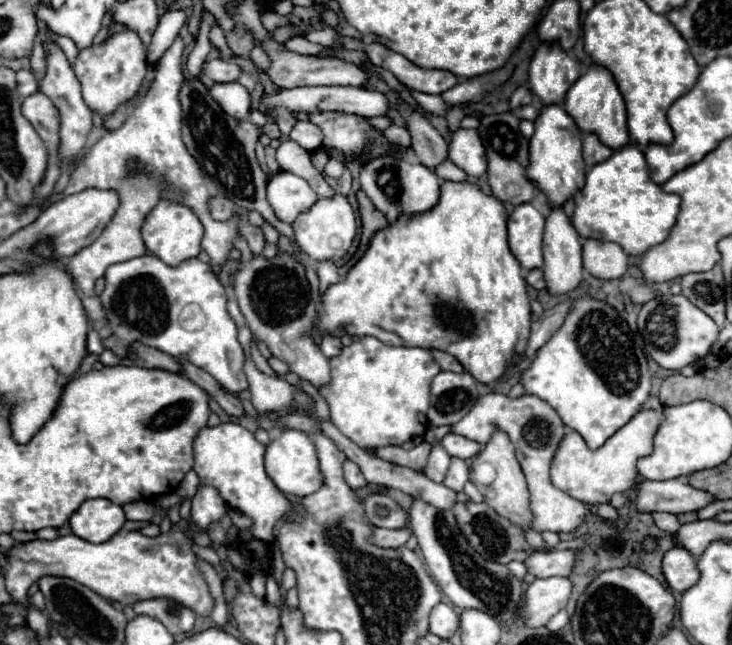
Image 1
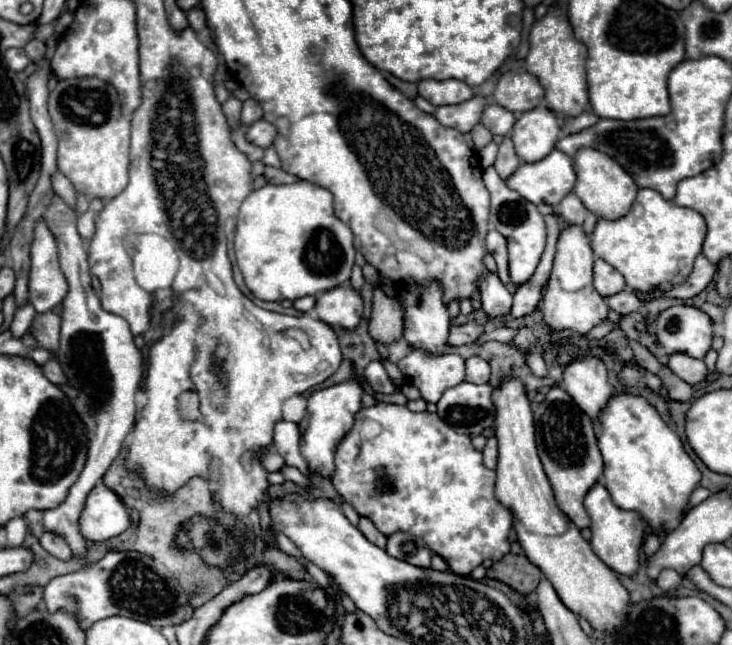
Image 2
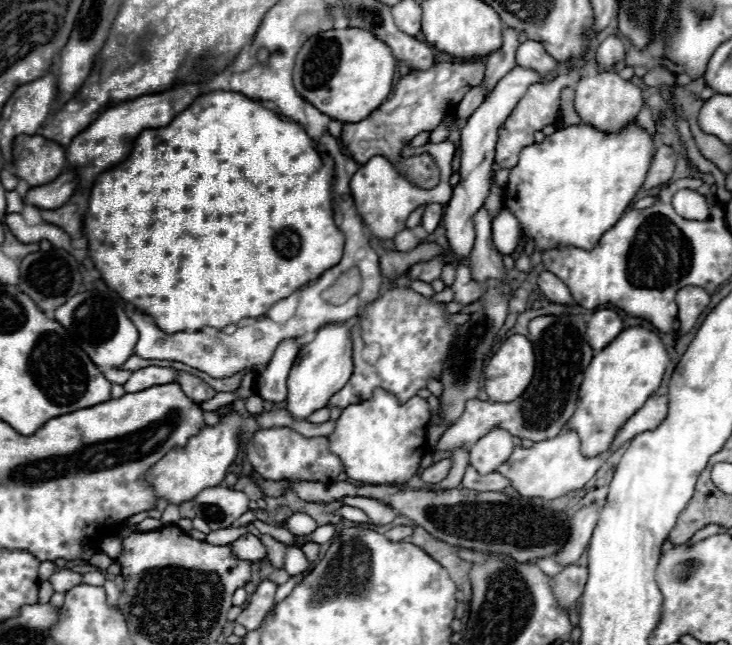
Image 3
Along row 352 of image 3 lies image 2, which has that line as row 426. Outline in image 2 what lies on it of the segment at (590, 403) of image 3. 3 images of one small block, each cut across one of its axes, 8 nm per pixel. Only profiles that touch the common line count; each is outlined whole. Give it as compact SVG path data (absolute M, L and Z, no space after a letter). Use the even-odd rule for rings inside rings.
M628 392L614 394L610 402L600 410L596 418L596 432L598 432L598 448L604 458L602 482L606 490L610 490L614 504L622 510L640 512L656 534L660 534L662 528L666 528L666 532L674 530L674 526L678 526L678 522L684 518L684 510L688 506L692 490L700 482L700 472L696 464L690 460L690 456L684 452L682 440L676 436L676 432L666 426L656 408L644 396L634 396Z

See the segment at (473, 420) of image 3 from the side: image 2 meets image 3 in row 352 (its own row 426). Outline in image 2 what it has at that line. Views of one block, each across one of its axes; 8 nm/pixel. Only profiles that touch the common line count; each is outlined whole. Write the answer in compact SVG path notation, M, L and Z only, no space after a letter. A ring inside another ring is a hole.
M552 386L546 394L546 400L534 408L534 422L538 454L552 484L556 504L582 530L590 526L590 518L584 510L582 500L602 476L602 454L596 446L594 424L590 416L560 386Z

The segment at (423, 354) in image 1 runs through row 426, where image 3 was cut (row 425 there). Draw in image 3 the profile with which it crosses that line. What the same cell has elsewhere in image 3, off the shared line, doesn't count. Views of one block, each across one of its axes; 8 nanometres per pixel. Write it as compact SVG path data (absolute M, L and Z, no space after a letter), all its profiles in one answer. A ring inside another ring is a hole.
M376 390L374 398L352 404L342 410L334 434L330 434L330 452L340 456L348 478L366 484L406 484L416 472L422 456L428 452L426 428L430 422L428 402L420 396L400 404L392 394Z

